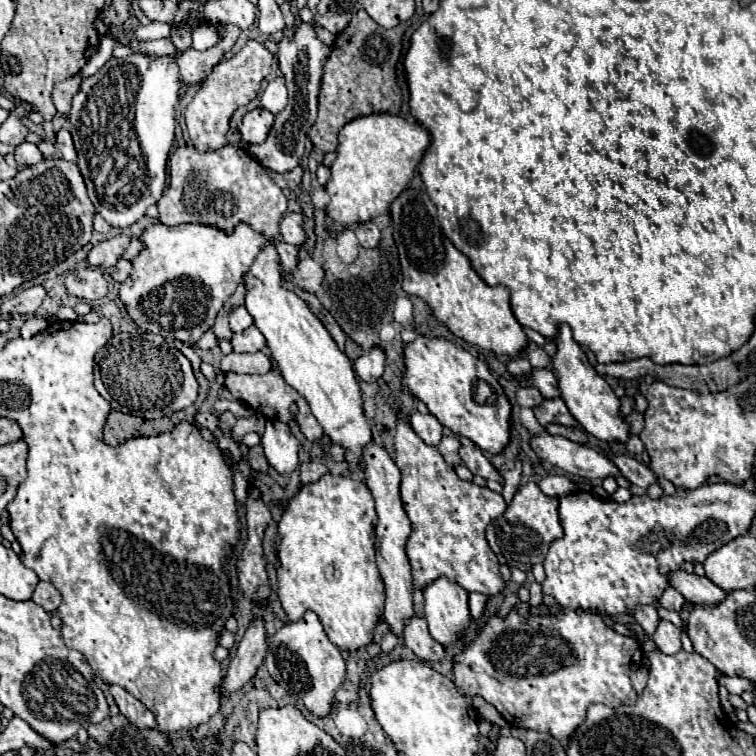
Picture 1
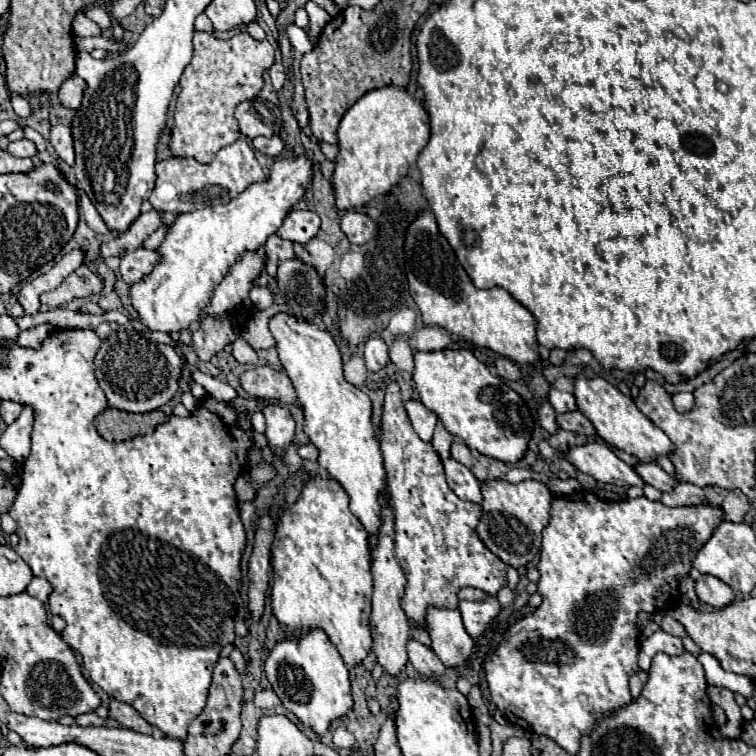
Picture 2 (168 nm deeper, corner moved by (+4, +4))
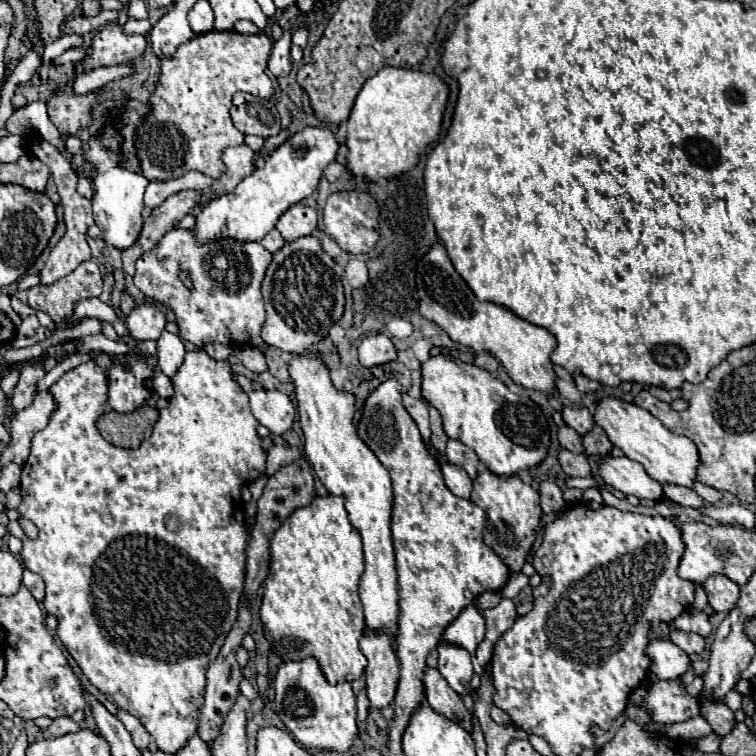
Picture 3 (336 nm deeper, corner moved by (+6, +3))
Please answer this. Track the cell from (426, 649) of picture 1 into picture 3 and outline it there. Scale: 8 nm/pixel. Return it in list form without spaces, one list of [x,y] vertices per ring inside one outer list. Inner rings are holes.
[[[427,667],[425,671],[425,699],[433,711],[449,717],[451,721],[457,721],[457,725],[461,725],[467,733],[473,731],[473,719],[471,713],[465,709],[463,699],[447,685],[441,673],[431,667]]]

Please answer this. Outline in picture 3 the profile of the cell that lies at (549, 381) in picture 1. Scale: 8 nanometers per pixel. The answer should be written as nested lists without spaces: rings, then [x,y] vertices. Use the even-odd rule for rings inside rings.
[[[563,407],[563,419],[569,427],[573,427],[579,435],[589,433],[593,429],[593,415],[587,411],[587,407]]]

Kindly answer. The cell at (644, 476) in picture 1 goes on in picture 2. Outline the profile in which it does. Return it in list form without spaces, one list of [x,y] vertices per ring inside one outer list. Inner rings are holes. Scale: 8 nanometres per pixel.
[[[639,462],[633,468],[643,478],[645,484],[651,484],[651,486],[655,486],[661,492],[669,492],[675,486],[675,480],[663,468],[659,468],[657,464],[641,464]]]

